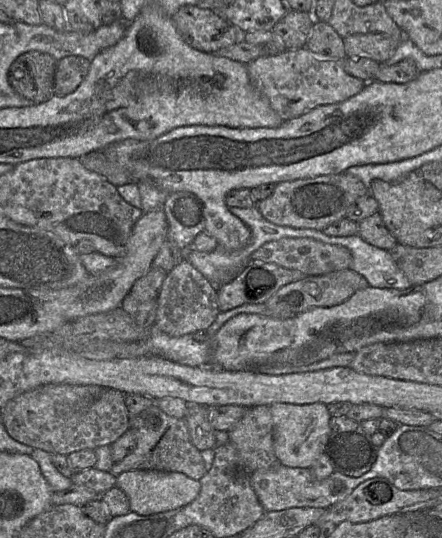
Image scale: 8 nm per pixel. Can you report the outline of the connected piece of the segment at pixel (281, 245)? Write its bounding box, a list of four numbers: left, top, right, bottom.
[239,238,353,276]

